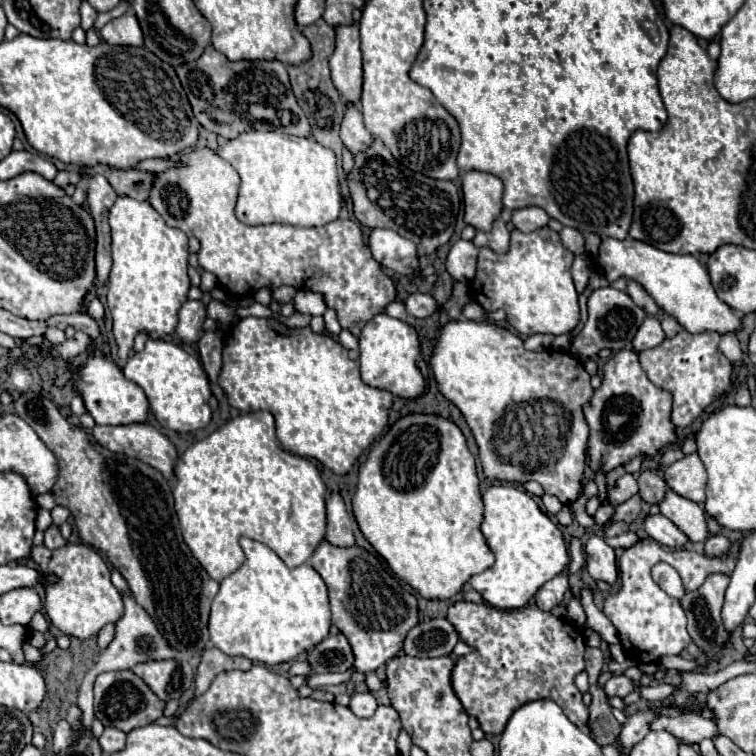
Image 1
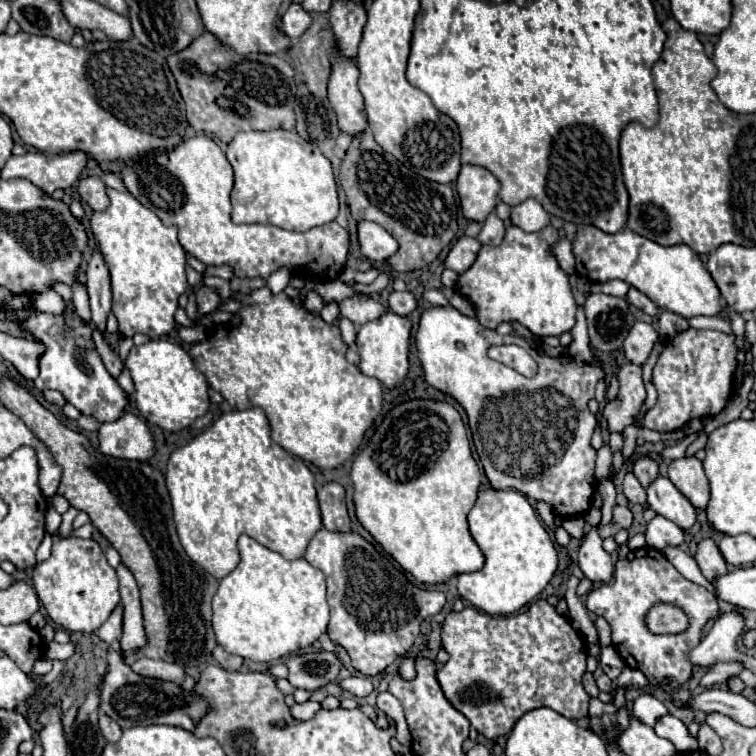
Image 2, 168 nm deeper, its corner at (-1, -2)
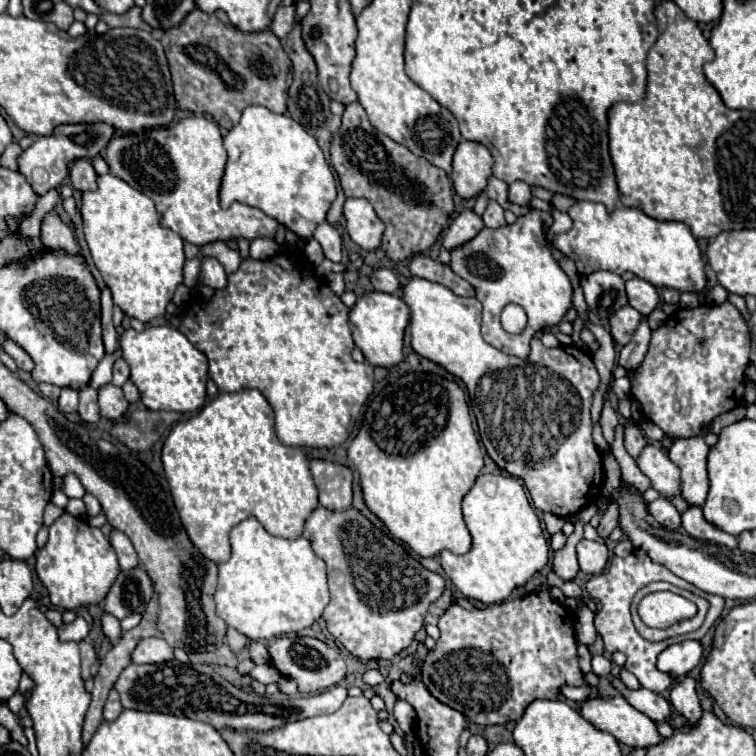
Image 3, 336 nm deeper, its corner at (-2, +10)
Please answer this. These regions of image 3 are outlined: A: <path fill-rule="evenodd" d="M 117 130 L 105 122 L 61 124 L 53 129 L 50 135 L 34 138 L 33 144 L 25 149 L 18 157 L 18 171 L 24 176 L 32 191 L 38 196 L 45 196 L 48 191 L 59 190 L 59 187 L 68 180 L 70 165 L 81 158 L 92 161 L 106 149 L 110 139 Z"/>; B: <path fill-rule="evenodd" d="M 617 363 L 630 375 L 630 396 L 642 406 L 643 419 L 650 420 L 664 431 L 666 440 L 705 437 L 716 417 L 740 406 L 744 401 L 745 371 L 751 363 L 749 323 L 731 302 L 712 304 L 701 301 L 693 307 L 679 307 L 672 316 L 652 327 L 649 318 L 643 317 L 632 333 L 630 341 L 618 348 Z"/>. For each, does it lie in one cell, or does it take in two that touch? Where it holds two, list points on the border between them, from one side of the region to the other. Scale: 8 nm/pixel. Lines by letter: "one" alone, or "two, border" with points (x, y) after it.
A: one
B: two, border (653, 328), (645, 355), (641, 362), (629, 373)

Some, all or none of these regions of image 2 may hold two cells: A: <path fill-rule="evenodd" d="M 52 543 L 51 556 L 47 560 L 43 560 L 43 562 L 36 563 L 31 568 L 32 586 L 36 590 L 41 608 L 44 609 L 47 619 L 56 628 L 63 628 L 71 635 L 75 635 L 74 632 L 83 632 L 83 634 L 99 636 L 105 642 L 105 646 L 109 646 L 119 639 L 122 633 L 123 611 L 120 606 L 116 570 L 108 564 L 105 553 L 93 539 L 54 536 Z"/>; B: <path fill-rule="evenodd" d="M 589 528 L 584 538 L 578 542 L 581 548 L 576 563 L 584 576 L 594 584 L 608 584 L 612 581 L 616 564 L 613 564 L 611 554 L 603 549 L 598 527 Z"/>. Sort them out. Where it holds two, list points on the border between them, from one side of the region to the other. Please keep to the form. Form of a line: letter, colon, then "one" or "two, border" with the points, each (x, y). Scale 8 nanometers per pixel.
A: two, border (119, 605), (106, 619), (94, 634)
B: one

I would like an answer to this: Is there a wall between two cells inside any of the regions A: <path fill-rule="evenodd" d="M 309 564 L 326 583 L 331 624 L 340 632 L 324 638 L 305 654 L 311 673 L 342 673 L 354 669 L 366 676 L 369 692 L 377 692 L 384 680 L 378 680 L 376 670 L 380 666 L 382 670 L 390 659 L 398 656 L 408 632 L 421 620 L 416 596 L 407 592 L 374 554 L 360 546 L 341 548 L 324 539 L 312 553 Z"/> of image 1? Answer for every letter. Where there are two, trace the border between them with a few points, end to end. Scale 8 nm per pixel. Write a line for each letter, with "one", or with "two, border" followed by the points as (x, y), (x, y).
A: two, border (340, 633), (347, 639), (353, 653), (353, 668)

